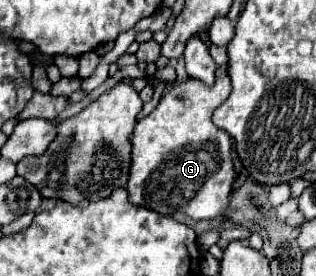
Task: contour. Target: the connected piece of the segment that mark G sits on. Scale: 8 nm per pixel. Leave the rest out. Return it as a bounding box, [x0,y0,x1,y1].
[128,65,236,219]

